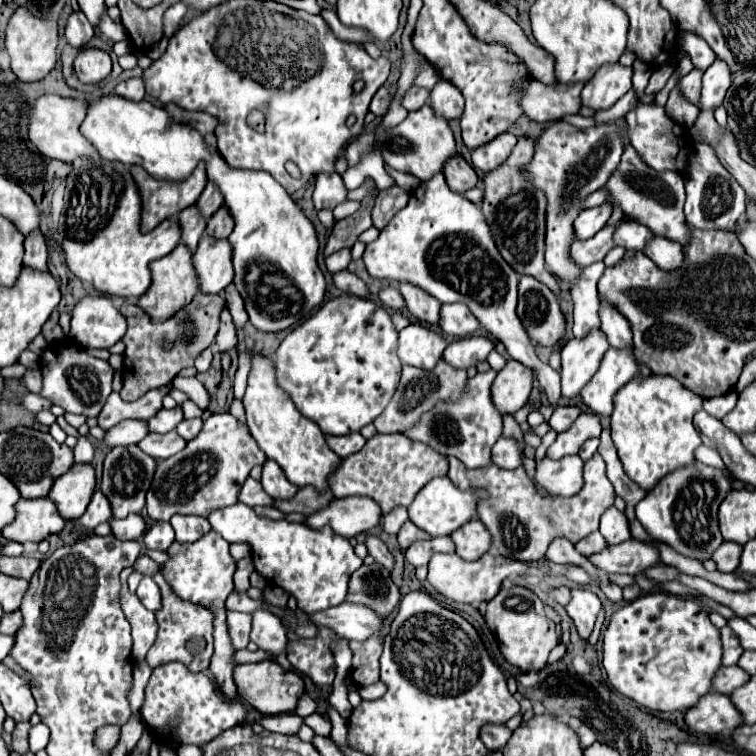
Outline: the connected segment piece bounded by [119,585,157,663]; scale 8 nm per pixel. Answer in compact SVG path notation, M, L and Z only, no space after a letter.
M127 585L121 587L121 609L131 623L131 637L133 637L133 659L139 663L145 659L149 647L155 643L157 637L157 621L151 611L147 611L135 593L129 593Z

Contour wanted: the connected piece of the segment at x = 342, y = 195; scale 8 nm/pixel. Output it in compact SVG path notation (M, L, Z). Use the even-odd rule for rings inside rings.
M317 175L313 203L315 209L335 209L339 203L347 199L347 189L343 185L341 175Z

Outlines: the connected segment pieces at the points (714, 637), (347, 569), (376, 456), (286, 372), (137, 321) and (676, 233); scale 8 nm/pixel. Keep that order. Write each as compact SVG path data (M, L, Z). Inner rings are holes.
M665 591L645 593L633 599L629 605L617 609L603 633L603 667L609 683L625 697L637 701L649 711L687 711L709 689L711 679L721 667L721 633L709 621L707 609L691 597L677 597Z
M243 503L229 505L227 509L215 509L209 513L207 521L230 544L238 543L238 538L241 538L253 545L255 571L261 573L269 583L293 595L299 609L303 609L307 615L343 603L351 573L363 565L351 543L333 533L329 527L311 529L305 523L289 523L285 519L273 521L259 517L249 505Z
M377 433L365 443L365 447L359 453L341 459L341 463L329 475L329 489L333 491L335 497L349 497L349 495L371 497L381 505L381 511L385 515L397 505L407 507L427 481L447 475L447 467L449 467L447 457L433 451L429 445L415 443L401 433L393 435Z
M339 295L317 309L305 323L289 331L275 353L277 381L295 403L295 407L311 421L315 421L325 435L349 435L373 423L389 405L401 377L401 359L397 357L397 329L385 307L373 301Z
M197 293L195 299L187 307L177 311L171 319L167 319L163 323L153 323L145 315L143 309L139 309L137 305L131 305L131 303L123 303L119 311L125 315L129 329L123 337L123 343L127 345L127 349L123 355L125 363L123 363L123 389L119 393L121 399L137 401L147 391L169 385L181 369L193 367L195 357L213 343L213 339L219 331L219 315L221 315L223 307L225 307L225 299L221 295ZM165 339L173 343L171 351L165 351L161 347Z
M633 151L629 153L631 159L621 157L621 163L617 171L611 175L609 183L605 185L611 191L611 205L619 205L623 213L629 217L635 217L639 223L647 225L655 235L673 239L685 247L685 241L689 241L689 227L683 215L683 203L685 203L685 187L683 177L677 173L657 173L651 167L643 163L643 159Z

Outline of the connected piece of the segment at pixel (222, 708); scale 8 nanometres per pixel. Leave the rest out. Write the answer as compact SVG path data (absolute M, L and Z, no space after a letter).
M167 663L157 669L153 669L151 679L145 689L145 703L141 707L141 715L145 725L153 731L163 735L165 727L169 729L169 735L179 737L181 745L203 745L223 733L225 729L231 729L245 721L245 707L239 701L225 701L223 695L219 695L211 675L207 671L191 673L181 663Z

